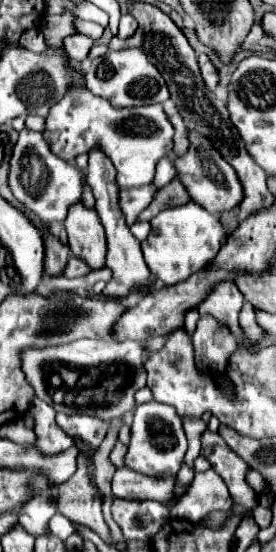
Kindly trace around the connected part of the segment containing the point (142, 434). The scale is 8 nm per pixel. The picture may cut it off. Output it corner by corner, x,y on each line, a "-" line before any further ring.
154,400
148,404
140,404
134,412
132,436
128,452
124,456
124,464
130,470
142,472
146,476
170,476
180,470
184,454
186,454
186,434
176,410
168,404
160,404

